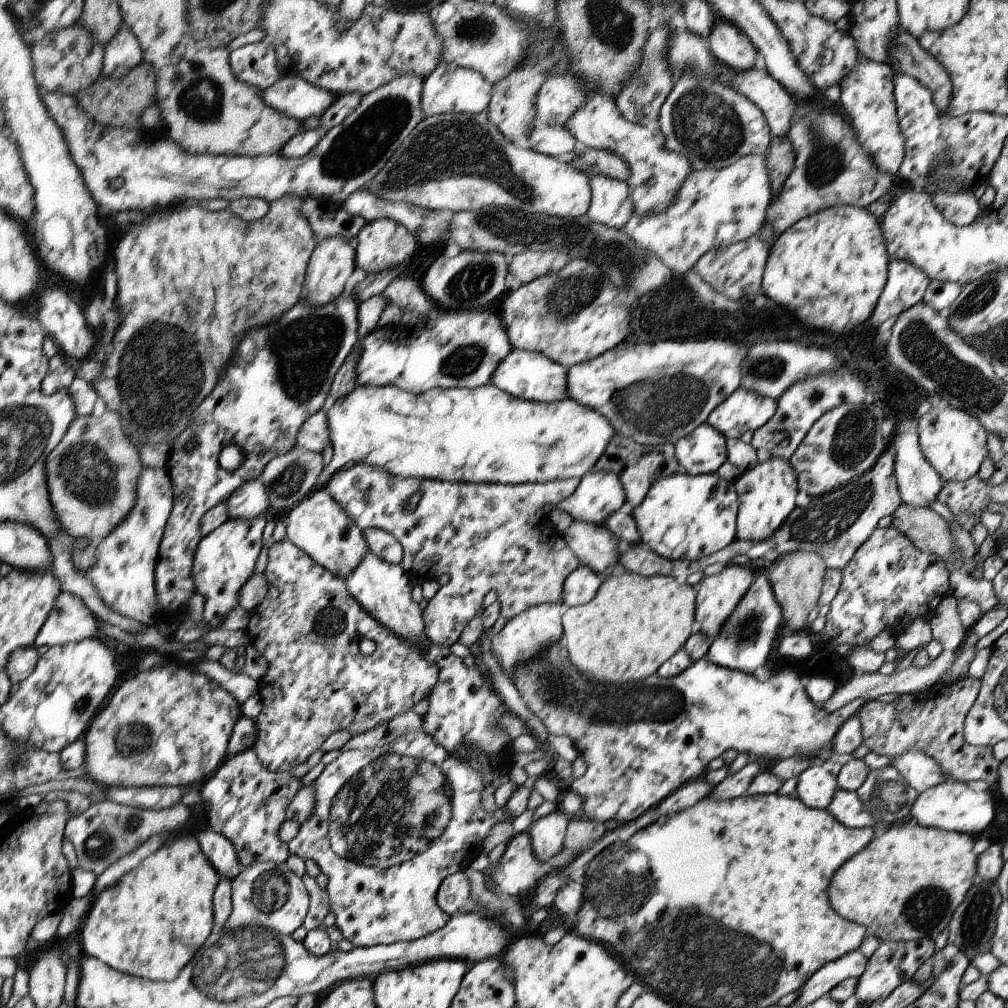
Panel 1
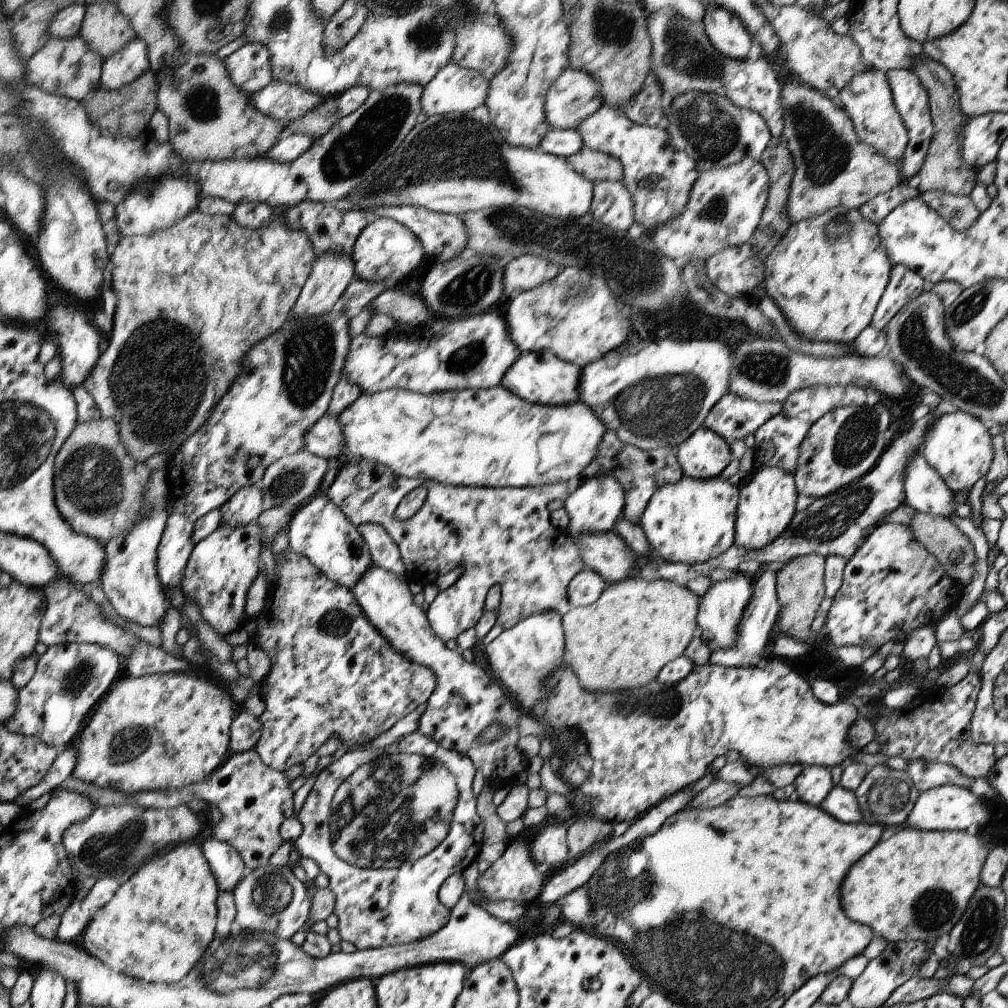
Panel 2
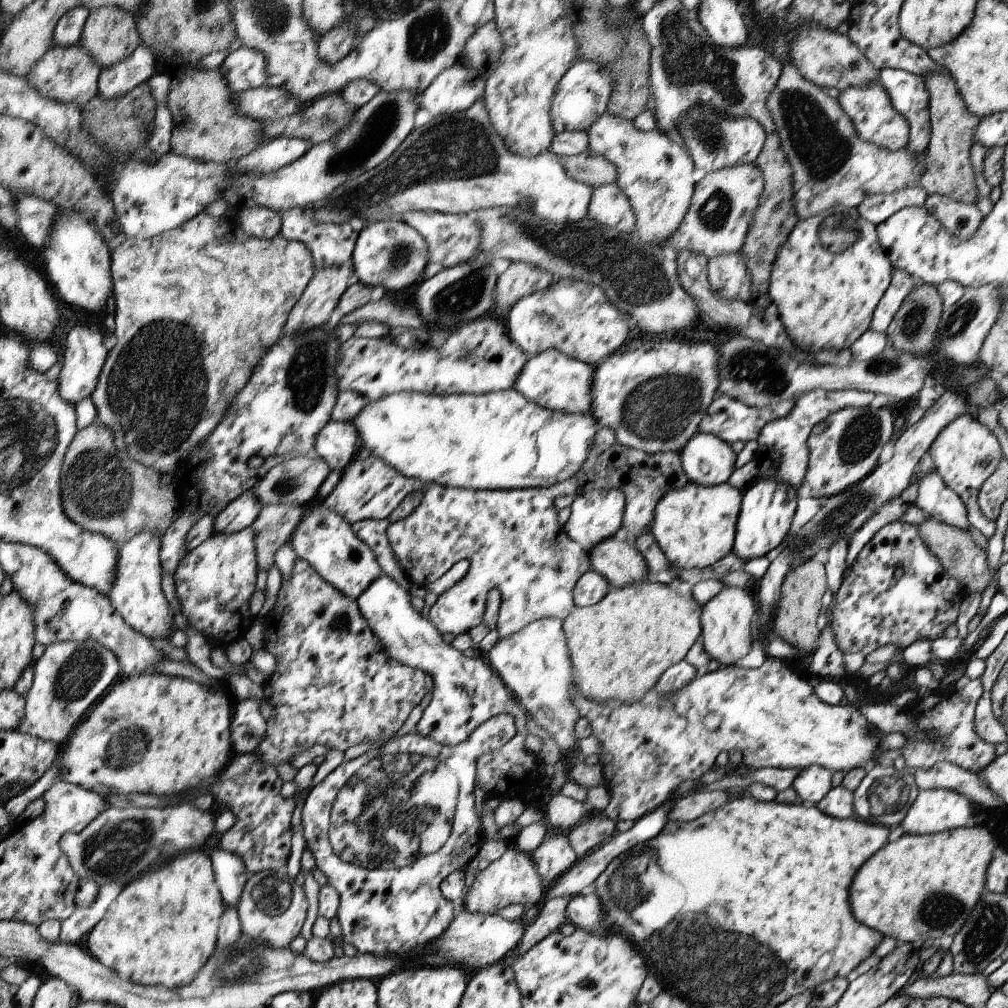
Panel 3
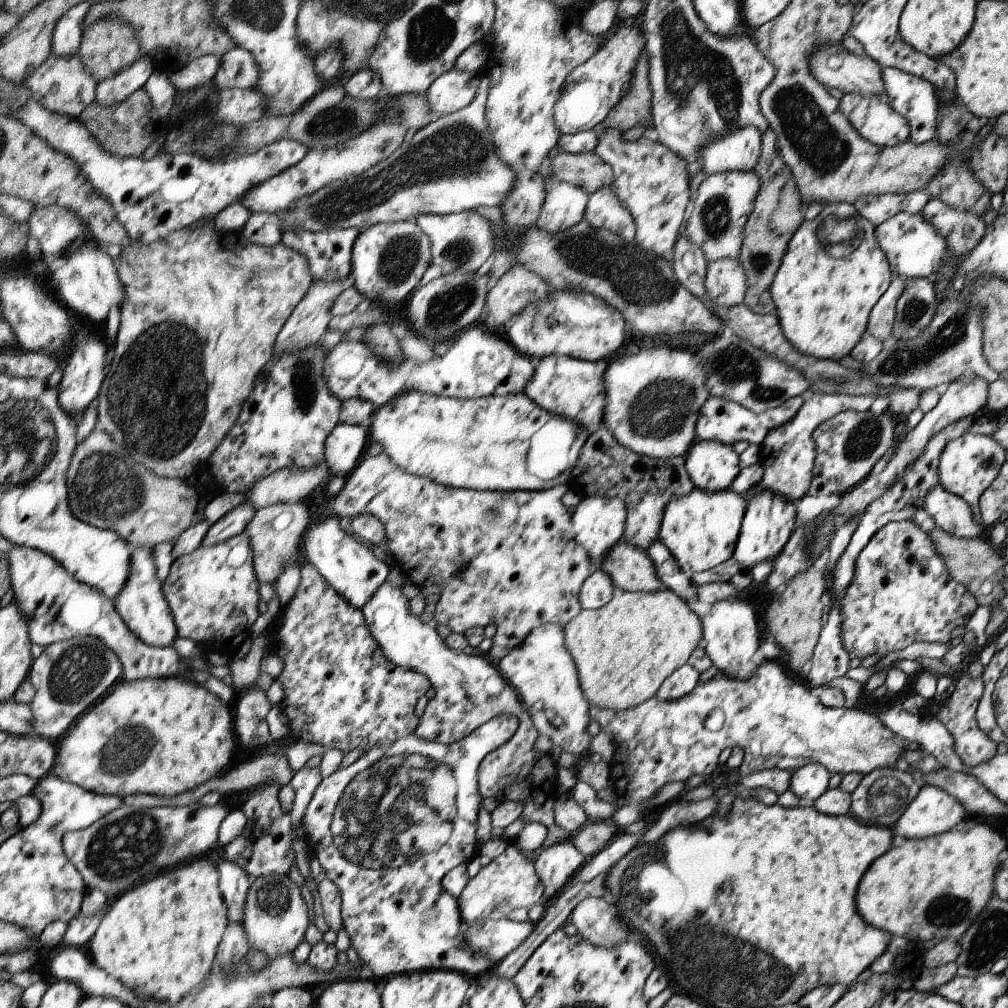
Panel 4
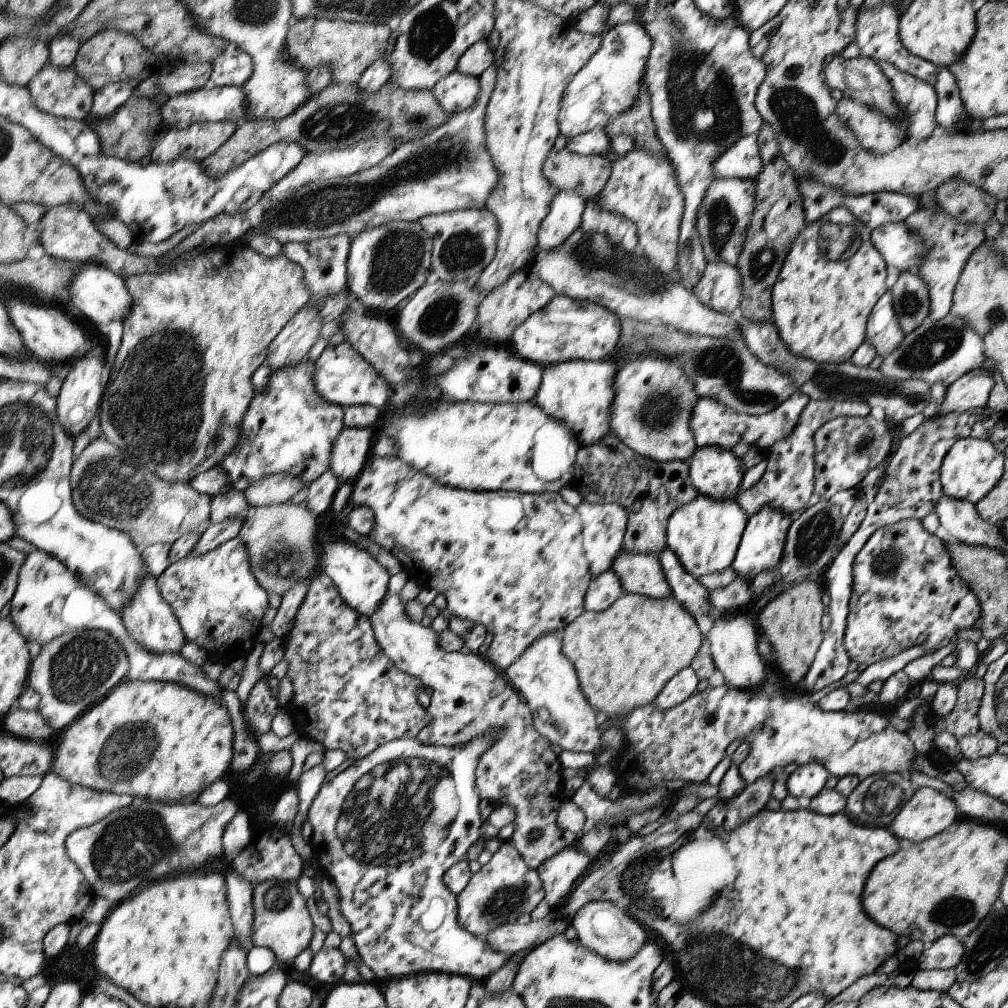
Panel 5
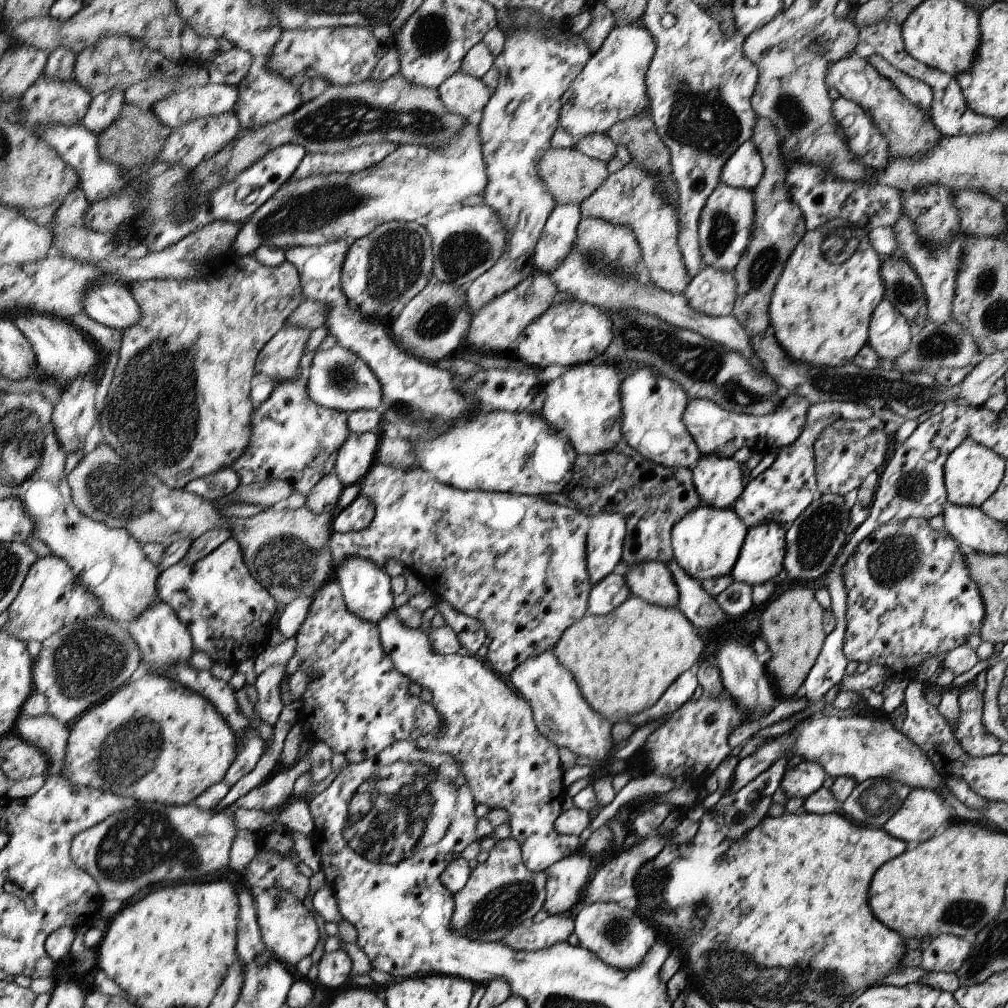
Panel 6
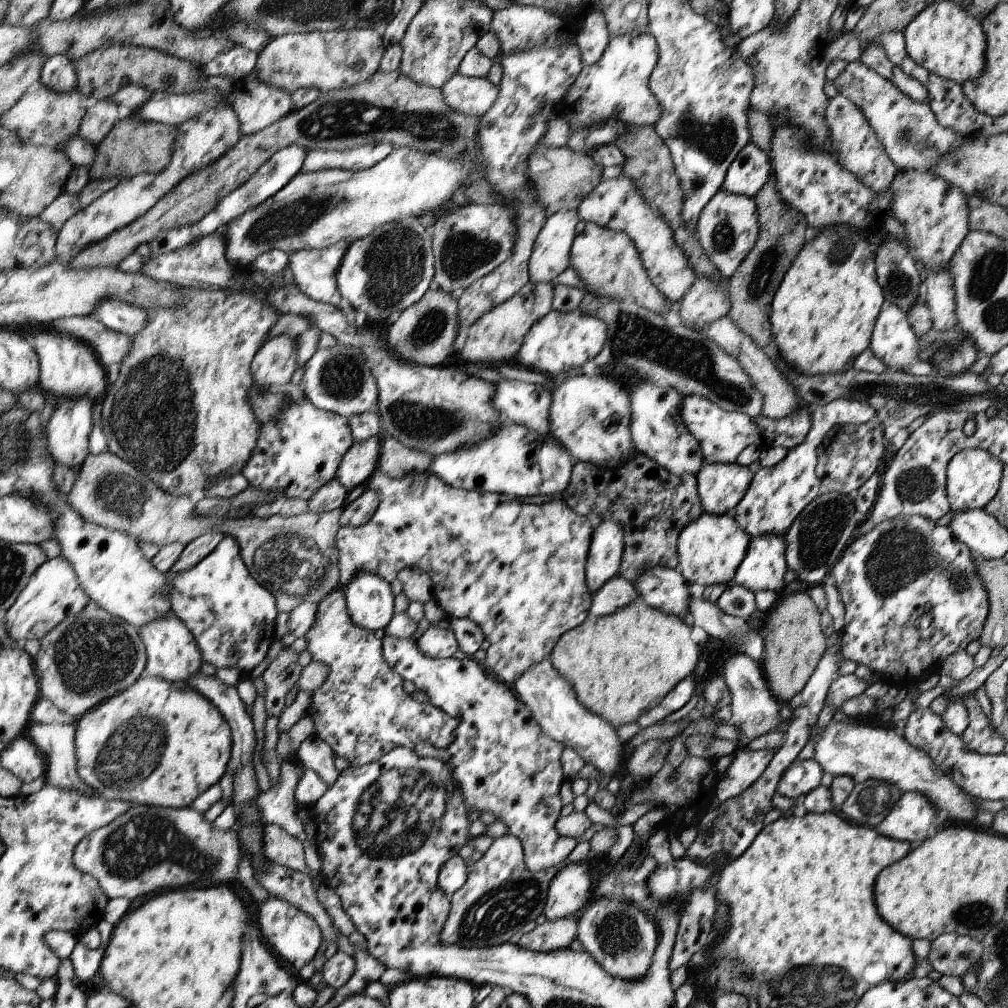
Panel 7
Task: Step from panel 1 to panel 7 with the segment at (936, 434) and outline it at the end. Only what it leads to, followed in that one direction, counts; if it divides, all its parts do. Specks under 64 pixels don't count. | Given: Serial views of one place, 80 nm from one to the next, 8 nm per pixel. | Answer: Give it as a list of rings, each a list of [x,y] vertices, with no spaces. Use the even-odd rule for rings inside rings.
[[[968,449],[955,454],[945,472],[950,508],[954,513],[961,513],[983,509],[996,496],[1003,475],[1003,464],[988,451]]]

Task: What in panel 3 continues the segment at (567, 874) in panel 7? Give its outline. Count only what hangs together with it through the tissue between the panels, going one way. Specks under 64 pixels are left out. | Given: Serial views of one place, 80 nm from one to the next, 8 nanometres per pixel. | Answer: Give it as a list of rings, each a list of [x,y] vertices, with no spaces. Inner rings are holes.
[[[553,829],[532,852],[531,858],[539,875],[543,876],[546,887],[550,887],[558,876],[567,873],[574,862],[578,861],[578,855],[570,840],[562,834],[556,834]]]

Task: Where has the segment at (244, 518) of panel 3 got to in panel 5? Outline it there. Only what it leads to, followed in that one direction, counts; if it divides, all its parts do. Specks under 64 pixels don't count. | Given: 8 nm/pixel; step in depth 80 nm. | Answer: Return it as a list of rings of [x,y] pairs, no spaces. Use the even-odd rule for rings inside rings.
[[[242,517],[229,518],[208,527],[199,536],[198,542],[194,545],[191,553],[194,556],[200,556],[230,541],[242,530],[243,522],[244,519]]]

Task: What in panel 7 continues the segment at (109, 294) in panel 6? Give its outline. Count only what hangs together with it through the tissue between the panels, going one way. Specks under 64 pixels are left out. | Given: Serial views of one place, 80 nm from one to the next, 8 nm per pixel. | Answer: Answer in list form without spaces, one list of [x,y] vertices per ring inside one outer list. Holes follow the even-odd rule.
[[[117,299],[103,300],[93,311],[112,330],[129,337],[138,334],[147,325],[147,310]]]

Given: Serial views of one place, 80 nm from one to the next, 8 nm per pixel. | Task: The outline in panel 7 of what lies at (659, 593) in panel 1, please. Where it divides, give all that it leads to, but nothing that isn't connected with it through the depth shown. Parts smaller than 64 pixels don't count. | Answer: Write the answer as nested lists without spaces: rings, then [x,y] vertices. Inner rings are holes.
[[[639,596],[611,615],[588,616],[582,625],[572,629],[556,644],[550,654],[551,662],[565,679],[570,680],[578,700],[588,710],[618,728],[628,722],[637,722],[641,713],[658,705],[679,682],[692,675],[700,658],[700,648],[692,640],[690,630],[688,624],[656,607],[649,607]]]

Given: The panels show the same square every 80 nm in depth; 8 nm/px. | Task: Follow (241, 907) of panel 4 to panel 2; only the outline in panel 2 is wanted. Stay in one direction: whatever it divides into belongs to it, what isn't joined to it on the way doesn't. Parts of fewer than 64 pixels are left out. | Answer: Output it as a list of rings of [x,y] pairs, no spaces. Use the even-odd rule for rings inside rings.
[[[215,838],[207,839],[203,844],[203,854],[210,863],[211,870],[215,874],[215,878],[219,882],[219,891],[232,892],[236,888],[236,884],[244,878],[248,869],[246,868],[240,854],[228,842],[219,842]]]

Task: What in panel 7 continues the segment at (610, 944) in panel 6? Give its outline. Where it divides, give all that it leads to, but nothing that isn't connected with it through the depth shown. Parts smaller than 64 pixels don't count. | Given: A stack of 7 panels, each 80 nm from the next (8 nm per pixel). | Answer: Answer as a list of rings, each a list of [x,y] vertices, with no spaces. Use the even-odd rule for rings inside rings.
[[[597,898],[578,916],[577,938],[585,950],[609,975],[625,981],[641,979],[648,972],[657,934],[658,926],[650,912],[622,899]]]

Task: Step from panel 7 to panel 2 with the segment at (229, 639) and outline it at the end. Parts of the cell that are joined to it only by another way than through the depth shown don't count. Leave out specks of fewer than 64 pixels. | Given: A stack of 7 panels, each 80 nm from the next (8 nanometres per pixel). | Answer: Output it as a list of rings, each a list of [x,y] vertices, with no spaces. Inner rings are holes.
[[[250,522],[245,526],[221,525],[210,536],[196,543],[187,569],[184,570],[182,591],[185,597],[198,602],[202,618],[221,637],[242,628],[246,622],[246,594],[260,570],[260,544],[262,544],[262,528],[258,522]]]

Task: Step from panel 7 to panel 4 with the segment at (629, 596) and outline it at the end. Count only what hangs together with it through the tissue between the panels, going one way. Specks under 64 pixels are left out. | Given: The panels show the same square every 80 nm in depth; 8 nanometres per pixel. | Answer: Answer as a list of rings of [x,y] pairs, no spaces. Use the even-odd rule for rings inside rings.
[[[594,571],[581,588],[581,606],[584,609],[603,607],[612,598],[614,587],[613,580],[607,572]]]

